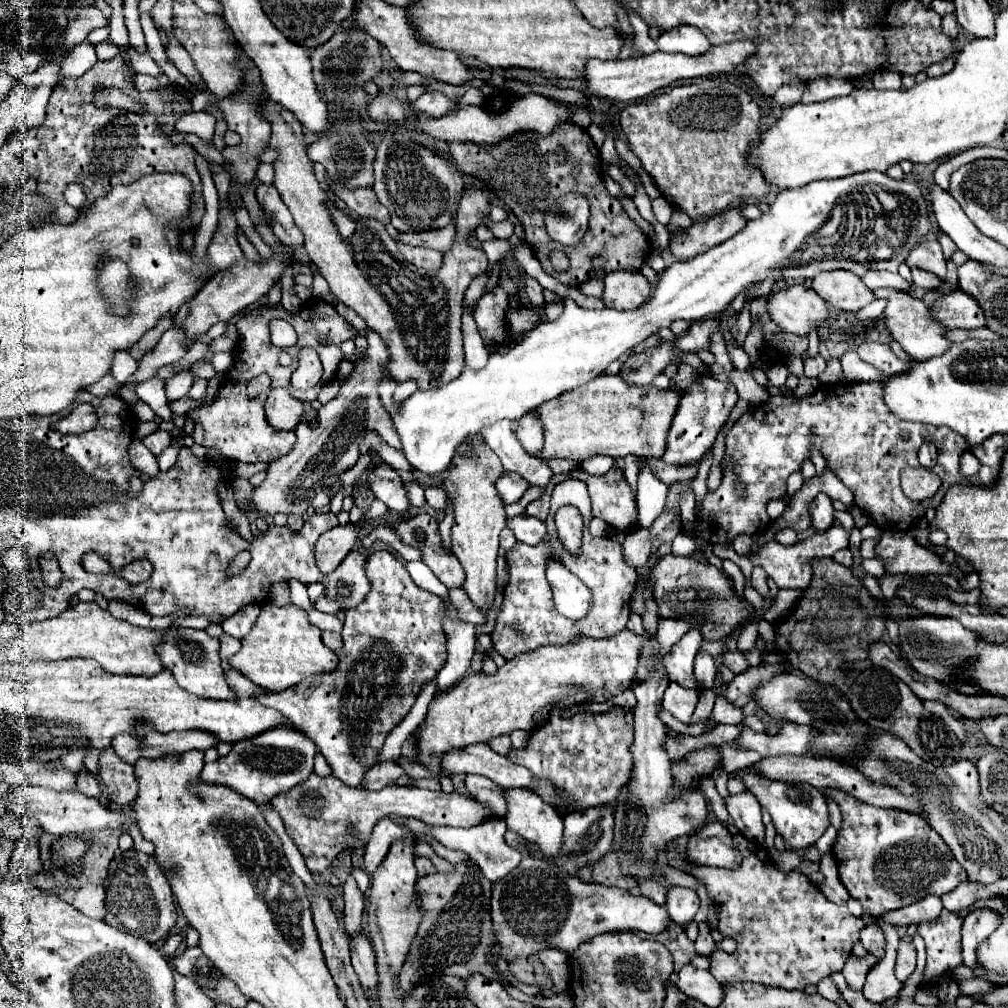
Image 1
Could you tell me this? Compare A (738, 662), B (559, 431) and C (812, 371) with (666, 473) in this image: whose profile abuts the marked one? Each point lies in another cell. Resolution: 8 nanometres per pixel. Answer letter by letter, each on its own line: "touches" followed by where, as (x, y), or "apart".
A: apart
B: touches (653, 457)
C: apart

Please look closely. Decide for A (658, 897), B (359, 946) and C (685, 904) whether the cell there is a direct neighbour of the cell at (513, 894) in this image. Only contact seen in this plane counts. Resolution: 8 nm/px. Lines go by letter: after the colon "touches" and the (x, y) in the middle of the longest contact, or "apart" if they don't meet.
A: touches (648, 898)
B: apart
C: touches (668, 913)

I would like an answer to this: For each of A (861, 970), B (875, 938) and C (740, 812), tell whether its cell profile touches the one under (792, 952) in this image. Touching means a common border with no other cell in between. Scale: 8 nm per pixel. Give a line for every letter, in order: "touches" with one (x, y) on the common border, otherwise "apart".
A: touches (845, 962)
B: touches (860, 932)
C: touches (748, 838)

